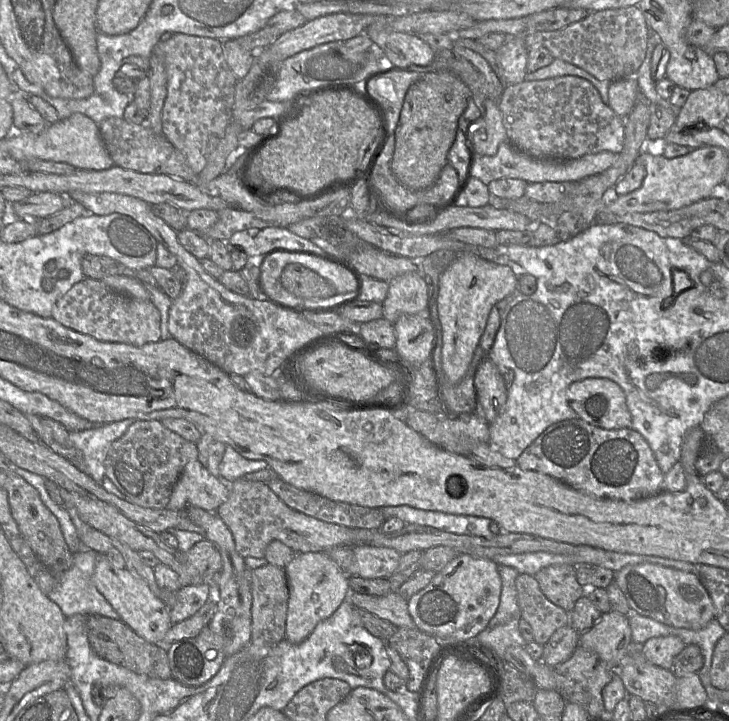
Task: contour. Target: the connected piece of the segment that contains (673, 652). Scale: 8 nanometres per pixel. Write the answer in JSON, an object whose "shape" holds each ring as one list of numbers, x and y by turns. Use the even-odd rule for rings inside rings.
{"shape":[[676,636,654,637,643,644,642,653,652,664,671,670,674,658,685,646,685,643]]}

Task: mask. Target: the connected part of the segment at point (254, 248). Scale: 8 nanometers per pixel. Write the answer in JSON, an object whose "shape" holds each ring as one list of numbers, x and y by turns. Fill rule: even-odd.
{"shape":[[267,227,264,229,251,228,248,230,235,232,229,239,230,244,240,247,249,256,246,268,250,271,253,278,260,284,261,265,268,254,278,249,285,249,296,252,307,252,317,254,326,258,327,255,320,247,311,241,292,233,285,227]]}

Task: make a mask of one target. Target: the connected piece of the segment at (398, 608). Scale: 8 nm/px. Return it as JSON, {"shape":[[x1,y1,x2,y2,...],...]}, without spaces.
{"shape":[[390,591,384,596,353,592,351,603,359,609,366,610,381,619,387,620,398,628,418,629,409,614,407,601,398,591]]}

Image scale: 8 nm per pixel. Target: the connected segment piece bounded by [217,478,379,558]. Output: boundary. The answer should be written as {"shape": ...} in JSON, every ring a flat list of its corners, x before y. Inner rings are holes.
{"shape":[[240,478,228,484,229,497,218,508,217,514,231,530,236,551,243,558,265,557,266,548,273,540,281,541,296,553,327,551,334,546,369,545,373,532,379,530,328,523,295,511,263,482]]}

